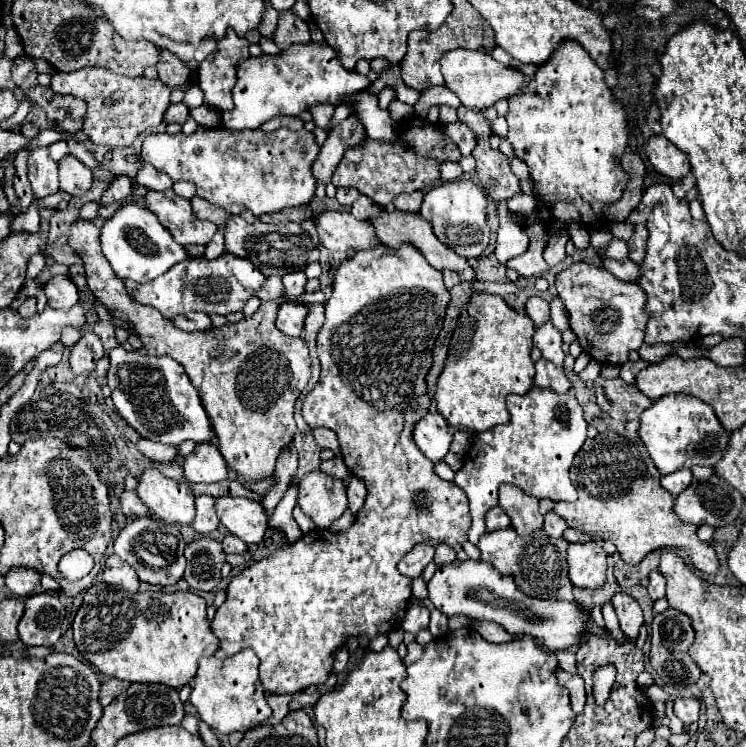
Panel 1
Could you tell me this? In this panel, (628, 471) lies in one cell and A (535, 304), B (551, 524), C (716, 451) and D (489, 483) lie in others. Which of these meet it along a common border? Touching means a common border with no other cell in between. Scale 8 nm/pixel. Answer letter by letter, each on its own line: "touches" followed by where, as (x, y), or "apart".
A: apart
B: touches (561, 517)
C: touches (650, 455)
D: touches (571, 479)

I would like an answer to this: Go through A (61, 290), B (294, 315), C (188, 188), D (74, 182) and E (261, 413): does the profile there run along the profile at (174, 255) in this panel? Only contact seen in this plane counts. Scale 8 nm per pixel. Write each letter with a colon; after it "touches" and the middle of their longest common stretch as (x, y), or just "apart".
A: apart
B: apart
C: apart
D: apart
E: touches (108, 259)

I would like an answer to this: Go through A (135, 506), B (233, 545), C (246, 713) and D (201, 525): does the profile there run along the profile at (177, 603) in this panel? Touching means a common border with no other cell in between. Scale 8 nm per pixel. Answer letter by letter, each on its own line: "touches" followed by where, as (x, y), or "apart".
A: apart
B: apart
C: touches (197, 666)
D: apart

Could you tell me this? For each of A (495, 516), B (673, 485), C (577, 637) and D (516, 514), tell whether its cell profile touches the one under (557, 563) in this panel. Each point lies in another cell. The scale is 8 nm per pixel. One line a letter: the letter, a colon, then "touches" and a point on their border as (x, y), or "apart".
A: touches (498, 529)
B: apart
C: touches (518, 587)
D: touches (525, 535)

